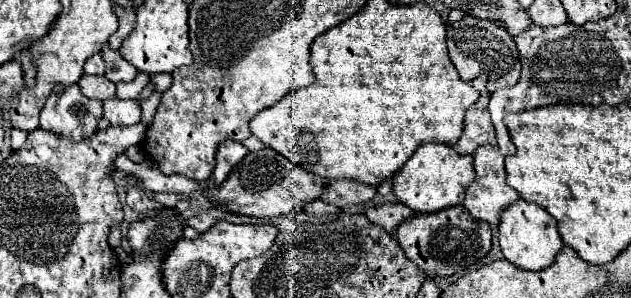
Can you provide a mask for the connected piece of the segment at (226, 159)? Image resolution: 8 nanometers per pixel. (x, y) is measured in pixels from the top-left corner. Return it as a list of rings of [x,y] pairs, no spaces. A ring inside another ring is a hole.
[[[222,141],[218,145],[218,153],[216,153],[216,169],[214,169],[214,183],[216,185],[222,185],[230,171],[246,157],[248,149],[242,145],[242,143],[236,143],[236,141]]]

